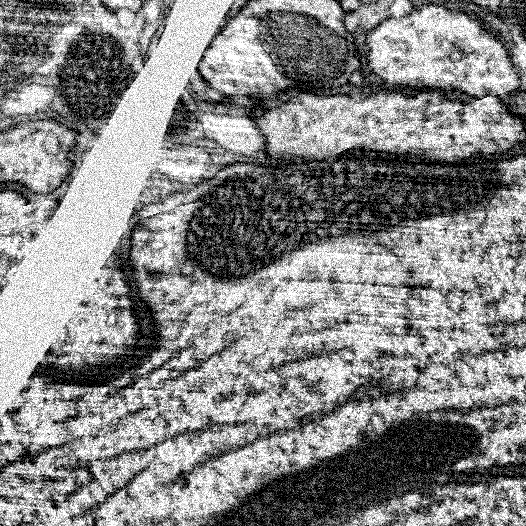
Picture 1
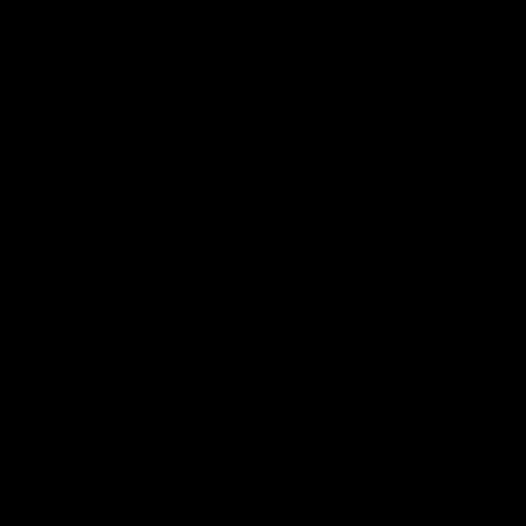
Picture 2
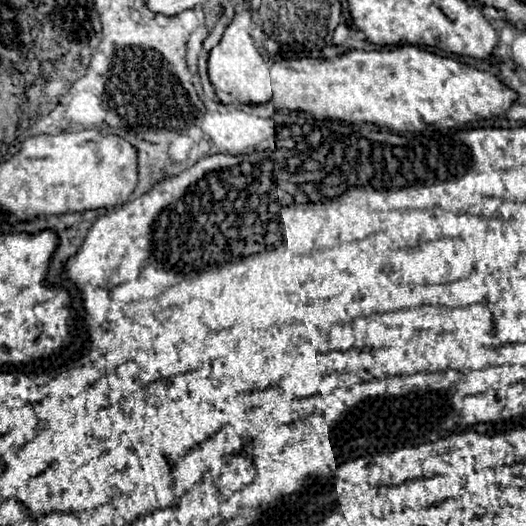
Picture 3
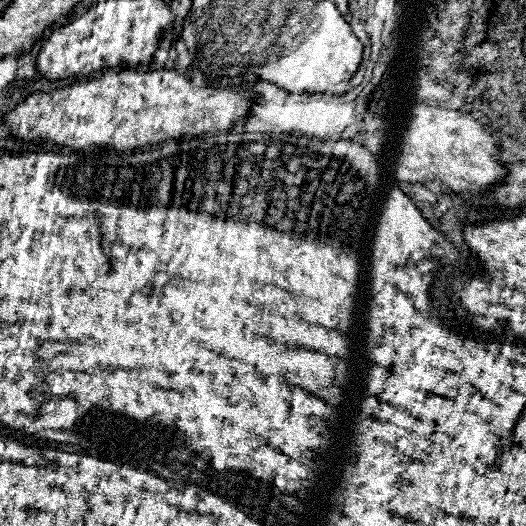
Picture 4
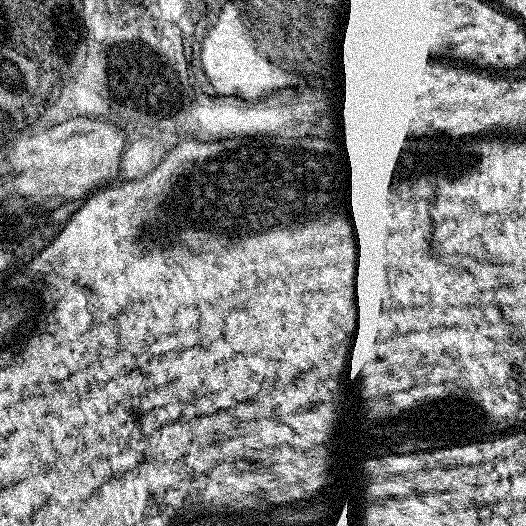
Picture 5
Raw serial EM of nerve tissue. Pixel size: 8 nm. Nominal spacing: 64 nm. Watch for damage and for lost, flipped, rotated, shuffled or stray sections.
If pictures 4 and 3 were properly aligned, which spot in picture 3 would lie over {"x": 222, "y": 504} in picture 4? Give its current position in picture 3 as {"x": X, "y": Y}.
{"x": 336, "y": 517}

